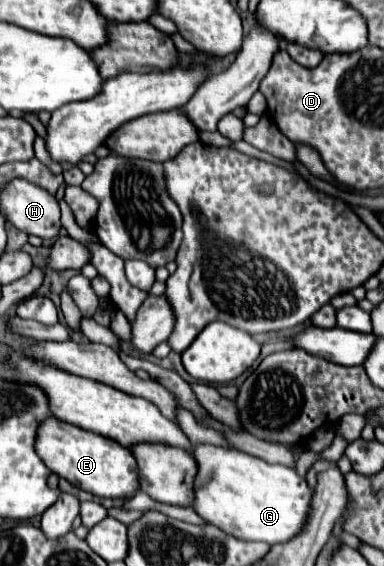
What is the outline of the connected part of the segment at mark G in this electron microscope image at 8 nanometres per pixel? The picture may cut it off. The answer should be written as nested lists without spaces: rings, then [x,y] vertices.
[[[199,444],[197,454],[197,490],[193,510],[225,534],[245,542],[265,542],[269,546],[289,542],[303,532],[311,514],[313,488],[295,468],[269,464],[261,458],[241,454],[223,446]]]

